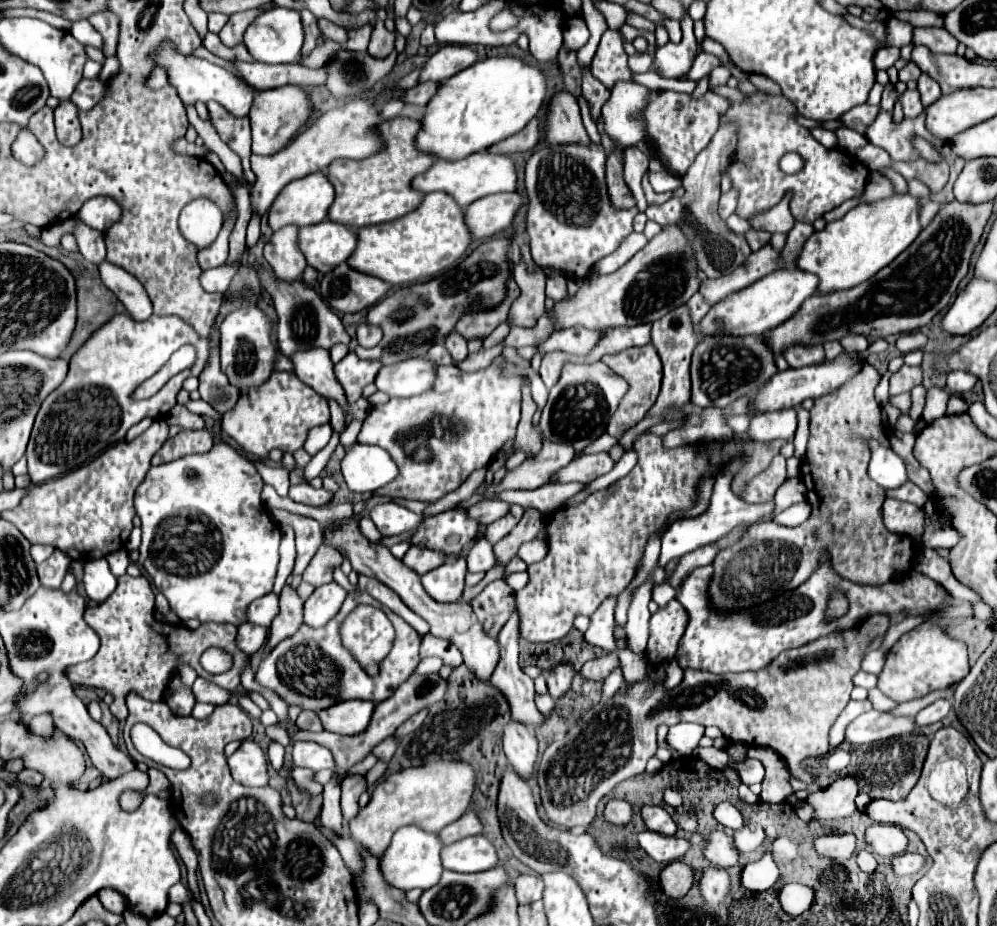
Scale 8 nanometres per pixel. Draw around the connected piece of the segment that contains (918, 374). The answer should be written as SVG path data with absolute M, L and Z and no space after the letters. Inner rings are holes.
M902 365L900 371L896 371L892 377L890 377L890 393L896 395L896 393L906 393L910 391L912 387L920 385L922 383L922 367L910 367L910 365Z

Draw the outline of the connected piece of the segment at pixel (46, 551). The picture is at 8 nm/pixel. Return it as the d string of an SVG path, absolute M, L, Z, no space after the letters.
M32 545L32 547L30 547L32 559L34 559L36 563L46 561L46 557L50 557L50 553L52 553L52 551L54 551L54 547L50 547L50 545Z

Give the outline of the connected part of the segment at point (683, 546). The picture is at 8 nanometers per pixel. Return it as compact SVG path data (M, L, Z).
M735 459L721 469L720 475L716 477L716 483L714 483L714 493L712 493L708 511L704 511L698 517L680 519L680 521L672 523L672 527L662 537L662 549L660 549L660 557L658 557L658 567L666 567L672 559L682 557L682 555L686 555L686 553L690 553L690 551L694 551L698 547L704 547L708 543L714 543L716 539L720 539L722 535L726 535L732 527L736 527L740 523L754 523L754 521L762 519L762 517L770 517L770 513L774 509L774 503L750 505L750 503L738 499L732 492L732 479L740 470L740 467L742 467L742 460Z

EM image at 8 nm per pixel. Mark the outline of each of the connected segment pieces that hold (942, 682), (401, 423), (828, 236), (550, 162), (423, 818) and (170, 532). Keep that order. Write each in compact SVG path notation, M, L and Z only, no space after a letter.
M924 621L916 625L912 631L904 633L896 641L896 645L888 651L886 665L878 675L878 689L884 695L888 695L892 701L902 703L956 685L968 675L968 671L970 665L968 665L966 645L962 641L948 637L948 633L940 625L932 621Z
M498 355L490 367L472 373L456 365L440 367L438 385L430 393L374 405L358 433L358 443L382 447L398 465L398 477L374 495L438 501L458 489L474 469L486 467L504 443L516 437L524 383L518 367Z
M894 195L882 201L862 203L850 209L842 219L812 233L796 259L796 269L818 277L818 293L856 287L892 263L918 237L918 209L920 201L912 195Z
M566 143L566 145L548 145L544 149L536 149L526 161L524 181L530 199L526 213L530 249L534 263L540 267L564 269L568 277L586 279L594 263L614 253L620 247L620 243L634 231L632 221L638 213L638 207L614 209L614 205L610 203L610 195L606 187L606 153L602 145Z
M432 761L432 763L426 763L422 767L410 767L410 769L404 769L404 771L392 773L390 777L386 777L382 783L378 783L374 787L370 803L364 809L360 809L354 819L348 821L350 837L362 849L366 849L370 855L378 855L380 857L386 851L392 835L400 827L416 825L416 827L424 829L426 833L438 833L446 825L454 823L458 817L462 817L466 813L466 809L470 805L472 791L474 791L474 771L464 761Z
M224 441L214 443L208 453L192 453L176 461L150 467L146 479L134 495L136 515L142 519L142 545L138 563L152 577L156 589L168 599L180 621L198 619L200 623L232 623L248 621L248 605L270 593L278 567L280 527L272 521L260 501L264 487L256 467L240 457Z

